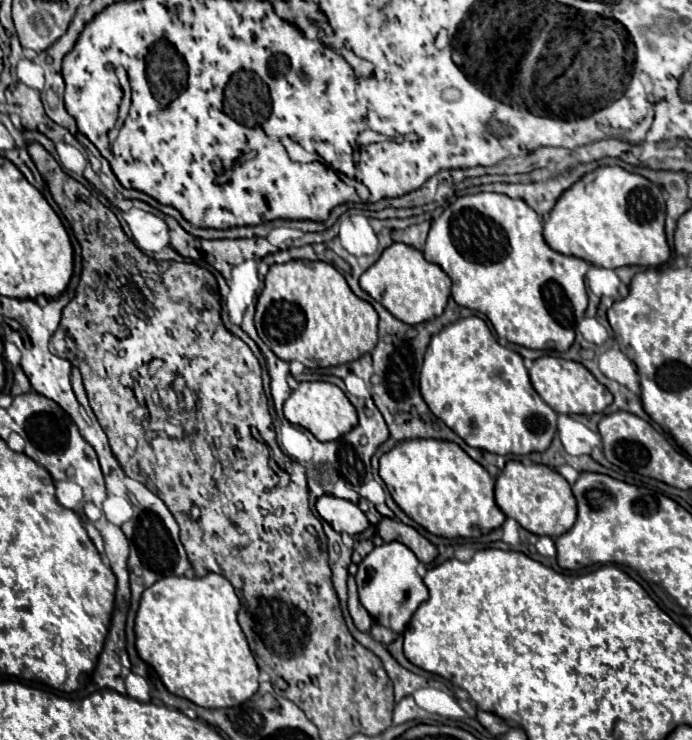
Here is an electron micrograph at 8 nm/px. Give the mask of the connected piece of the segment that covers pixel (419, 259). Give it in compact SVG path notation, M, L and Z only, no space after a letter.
M402 242L390 244L372 268L360 276L360 288L406 324L420 324L440 316L450 298L450 284L448 274L438 264L426 262L420 250Z

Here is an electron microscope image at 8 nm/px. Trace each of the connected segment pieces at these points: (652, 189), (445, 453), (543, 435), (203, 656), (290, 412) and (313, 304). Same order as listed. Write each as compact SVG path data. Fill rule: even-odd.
M598 166L584 174L556 200L544 220L546 244L568 256L582 258L594 266L660 266L668 262L670 248L664 234L664 196L658 184L620 166Z
M412 438L380 456L380 478L394 502L422 528L444 538L478 538L506 520L494 502L494 478L456 442Z
M478 316L460 318L432 336L420 372L420 392L428 408L474 448L494 454L544 452L556 434L558 414L532 388L522 356L500 346Z
M214 572L202 578L186 576L166 576L156 584L146 588L140 598L140 608L136 614L136 650L138 656L154 668L168 692L186 698L204 708L234 708L246 702L258 690L258 666L248 648L246 636L238 626L236 614L240 610L240 600L232 584Z
M300 382L300 386L292 390L290 398L284 402L284 416L288 422L310 430L320 442L340 438L344 432L350 432L358 420L356 408L350 404L346 394L330 382Z
M290 260L284 264L270 266L254 316L258 336L278 358L300 360L308 368L326 368L358 360L376 346L376 310L350 290L332 264L320 260Z

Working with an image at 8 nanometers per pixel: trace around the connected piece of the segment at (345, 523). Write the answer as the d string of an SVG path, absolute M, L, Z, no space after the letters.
M332 494L320 496L316 500L316 510L336 532L346 532L350 536L364 532L370 524L366 514L356 504Z

